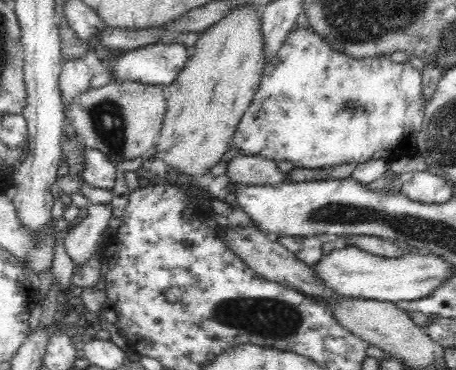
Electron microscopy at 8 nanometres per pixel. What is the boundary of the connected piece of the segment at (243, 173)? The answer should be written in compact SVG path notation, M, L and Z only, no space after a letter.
M239 155L231 159L226 174L230 182L235 185L245 186L267 186L288 182L287 173L280 171L275 161L267 160L261 156Z

